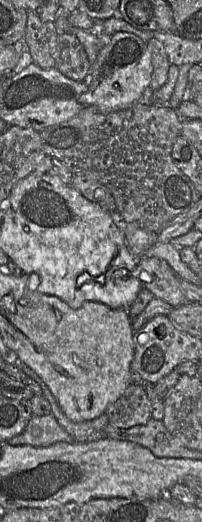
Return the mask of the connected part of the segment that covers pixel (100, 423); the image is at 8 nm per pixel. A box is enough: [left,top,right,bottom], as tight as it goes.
[39,384,109,442]

